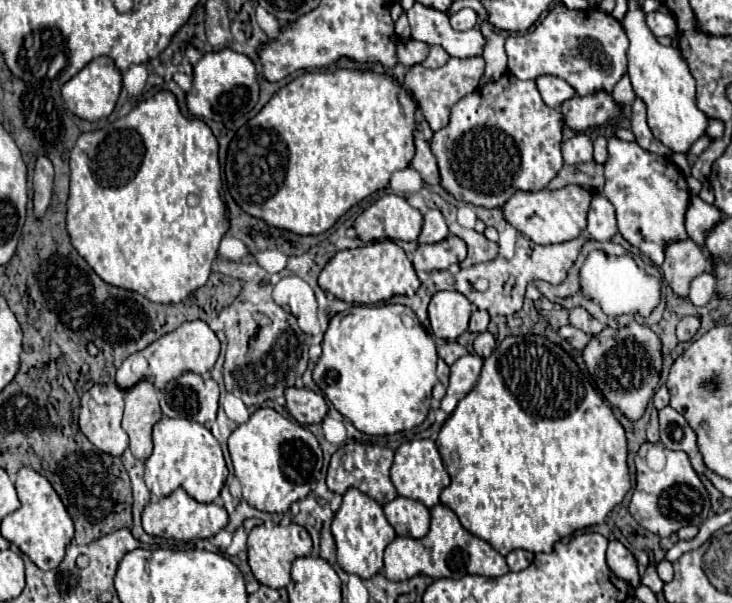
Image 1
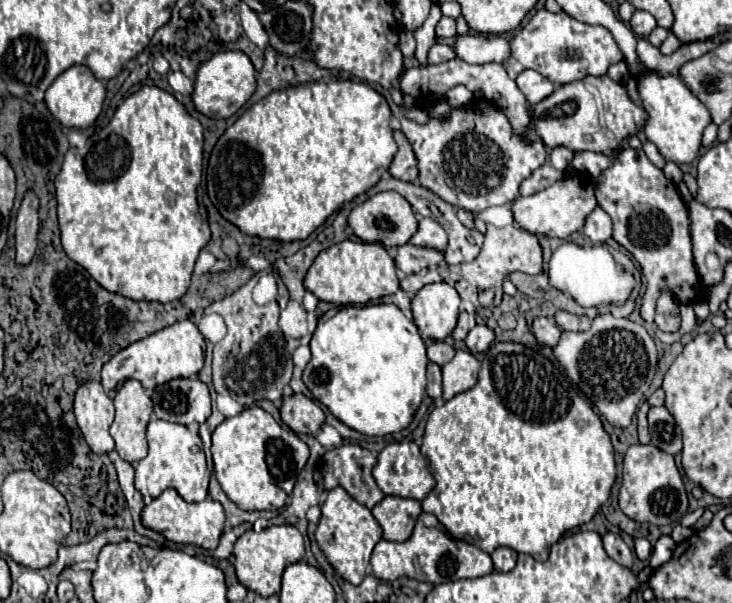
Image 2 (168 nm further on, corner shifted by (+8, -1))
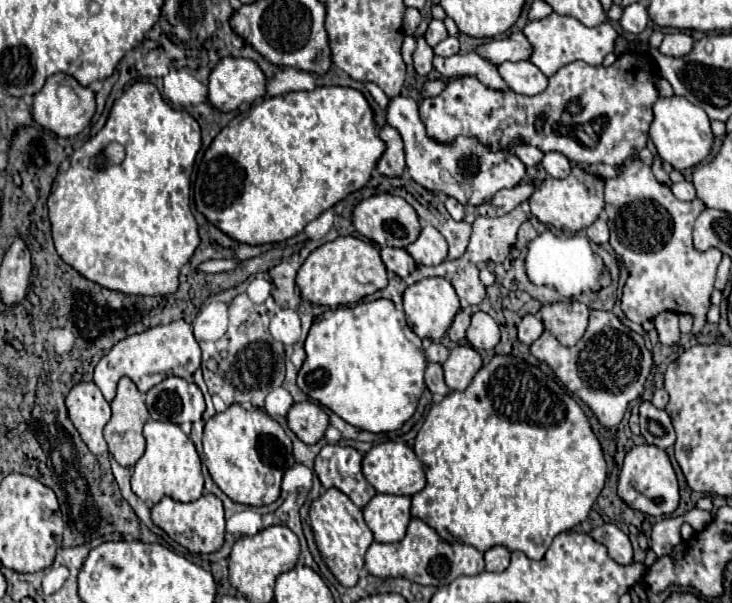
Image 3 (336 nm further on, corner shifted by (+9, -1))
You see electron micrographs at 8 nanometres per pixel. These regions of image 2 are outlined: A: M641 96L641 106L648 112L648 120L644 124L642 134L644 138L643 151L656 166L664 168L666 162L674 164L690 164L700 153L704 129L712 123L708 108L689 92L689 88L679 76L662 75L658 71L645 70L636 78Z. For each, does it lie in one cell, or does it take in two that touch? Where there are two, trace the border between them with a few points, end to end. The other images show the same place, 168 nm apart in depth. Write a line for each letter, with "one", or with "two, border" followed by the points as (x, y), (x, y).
A: two, border (644, 140), (650, 141), (667, 161)

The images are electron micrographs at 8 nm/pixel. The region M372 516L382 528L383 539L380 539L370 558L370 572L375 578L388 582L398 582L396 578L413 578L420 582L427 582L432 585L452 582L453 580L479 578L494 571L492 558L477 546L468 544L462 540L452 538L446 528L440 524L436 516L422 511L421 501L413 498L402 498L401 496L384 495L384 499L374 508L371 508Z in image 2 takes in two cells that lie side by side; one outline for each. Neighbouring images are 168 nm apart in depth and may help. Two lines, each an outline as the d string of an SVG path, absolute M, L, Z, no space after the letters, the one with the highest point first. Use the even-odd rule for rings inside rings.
M384 495L384 499L374 508L371 508L372 516L382 528L383 540L391 542L404 542L411 536L416 520L422 513L421 501L401 496Z
M422 511L411 536L404 542L391 542L380 539L370 558L370 572L375 578L388 582L398 582L396 578L413 578L432 585L453 580L479 578L494 571L492 558L477 546L452 538L436 516Z

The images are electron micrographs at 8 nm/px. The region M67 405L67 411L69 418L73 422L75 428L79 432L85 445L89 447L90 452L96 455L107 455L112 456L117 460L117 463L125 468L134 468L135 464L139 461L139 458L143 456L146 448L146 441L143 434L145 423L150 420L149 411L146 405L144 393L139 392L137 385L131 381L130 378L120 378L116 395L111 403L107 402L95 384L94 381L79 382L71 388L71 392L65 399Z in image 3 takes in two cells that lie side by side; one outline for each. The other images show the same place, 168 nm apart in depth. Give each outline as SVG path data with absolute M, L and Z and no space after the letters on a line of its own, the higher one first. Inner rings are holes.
M120 378L114 400L110 403L111 420L104 428L104 437L108 445L108 454L125 468L134 468L139 458L143 456L146 441L143 434L145 423L150 420L144 393L139 392L137 385L130 378Z
M94 381L79 382L65 399L69 418L90 452L107 455L104 428L111 420L110 403L105 400Z

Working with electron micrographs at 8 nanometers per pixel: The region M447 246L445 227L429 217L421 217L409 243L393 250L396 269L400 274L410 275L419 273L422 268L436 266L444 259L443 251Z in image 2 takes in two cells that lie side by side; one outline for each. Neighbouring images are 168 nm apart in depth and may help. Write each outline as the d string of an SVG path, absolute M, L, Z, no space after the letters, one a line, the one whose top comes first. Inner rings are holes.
M429 217L419 218L419 226L414 236L409 240L409 244L417 247L433 248L436 251L446 251L448 238L445 227L440 226Z
M406 243L393 250L393 259L400 274L410 275L419 273L422 268L438 265L444 259L444 256L443 251Z

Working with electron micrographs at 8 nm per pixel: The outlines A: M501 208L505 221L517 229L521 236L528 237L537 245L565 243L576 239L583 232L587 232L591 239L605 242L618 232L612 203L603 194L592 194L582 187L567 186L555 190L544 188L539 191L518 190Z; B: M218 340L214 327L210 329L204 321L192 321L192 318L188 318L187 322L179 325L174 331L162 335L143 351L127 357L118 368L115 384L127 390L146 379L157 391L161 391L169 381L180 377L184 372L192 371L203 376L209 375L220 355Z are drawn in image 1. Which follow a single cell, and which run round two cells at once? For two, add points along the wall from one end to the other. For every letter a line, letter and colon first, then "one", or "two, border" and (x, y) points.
A: two, border (593, 194), (586, 213), (585, 231)
B: one

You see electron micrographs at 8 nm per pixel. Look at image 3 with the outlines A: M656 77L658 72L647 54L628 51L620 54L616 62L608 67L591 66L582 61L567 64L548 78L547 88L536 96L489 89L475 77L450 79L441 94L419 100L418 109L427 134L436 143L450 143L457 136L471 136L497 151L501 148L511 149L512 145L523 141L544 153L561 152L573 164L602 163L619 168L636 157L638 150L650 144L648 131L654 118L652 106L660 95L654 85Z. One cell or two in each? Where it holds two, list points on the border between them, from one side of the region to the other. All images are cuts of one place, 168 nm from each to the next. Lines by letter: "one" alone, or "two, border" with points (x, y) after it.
A: one

